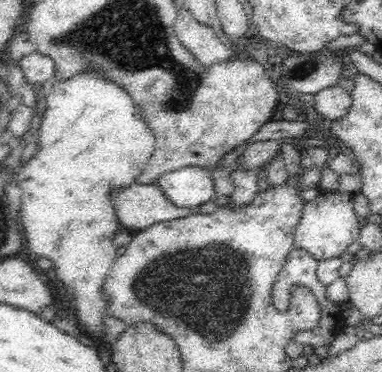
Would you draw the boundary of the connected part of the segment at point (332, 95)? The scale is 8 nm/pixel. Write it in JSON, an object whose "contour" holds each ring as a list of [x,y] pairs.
{"contour":[[[338,84],[314,95],[314,108],[324,121],[343,118],[348,112],[351,102],[348,91],[339,87]]]}

